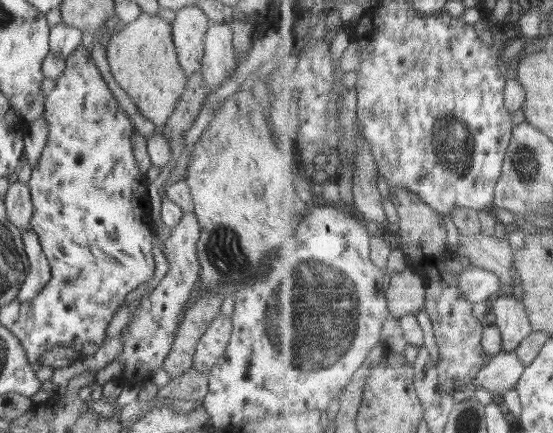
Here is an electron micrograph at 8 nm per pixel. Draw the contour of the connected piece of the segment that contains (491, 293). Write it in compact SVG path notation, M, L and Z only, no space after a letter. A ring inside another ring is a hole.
M472 263L460 274L460 287L466 299L476 303L497 299L504 284L496 272Z

